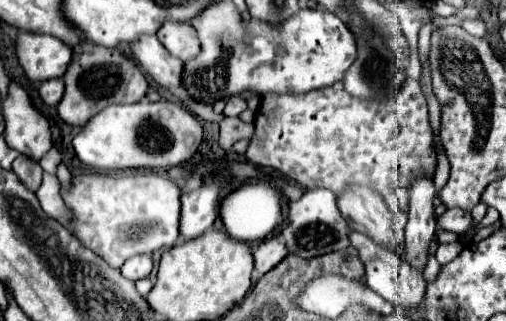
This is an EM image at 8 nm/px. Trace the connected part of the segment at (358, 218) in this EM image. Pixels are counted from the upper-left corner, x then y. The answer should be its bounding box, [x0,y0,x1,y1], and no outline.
[337,187,395,245]

